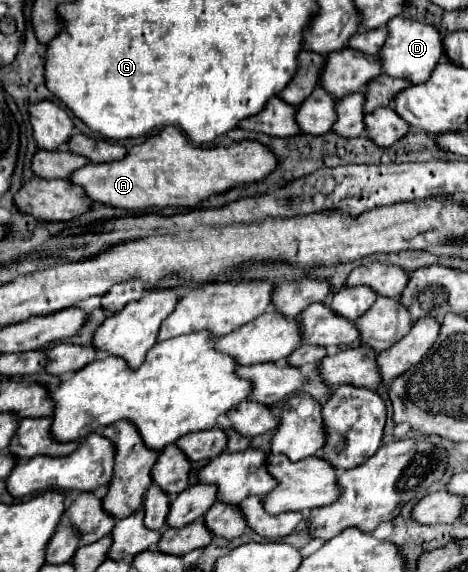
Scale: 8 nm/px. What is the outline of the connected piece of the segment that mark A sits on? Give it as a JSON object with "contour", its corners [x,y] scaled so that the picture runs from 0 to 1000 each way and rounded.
{"contour":[[[350,222],[346,233],[282,257],[256,281],[184,288],[154,306],[197,351],[265,362],[419,362],[436,348],[483,337],[504,323],[568,313],[594,288],[594,274],[556,247],[509,247],[487,257],[415,257],[380,222]]]}

